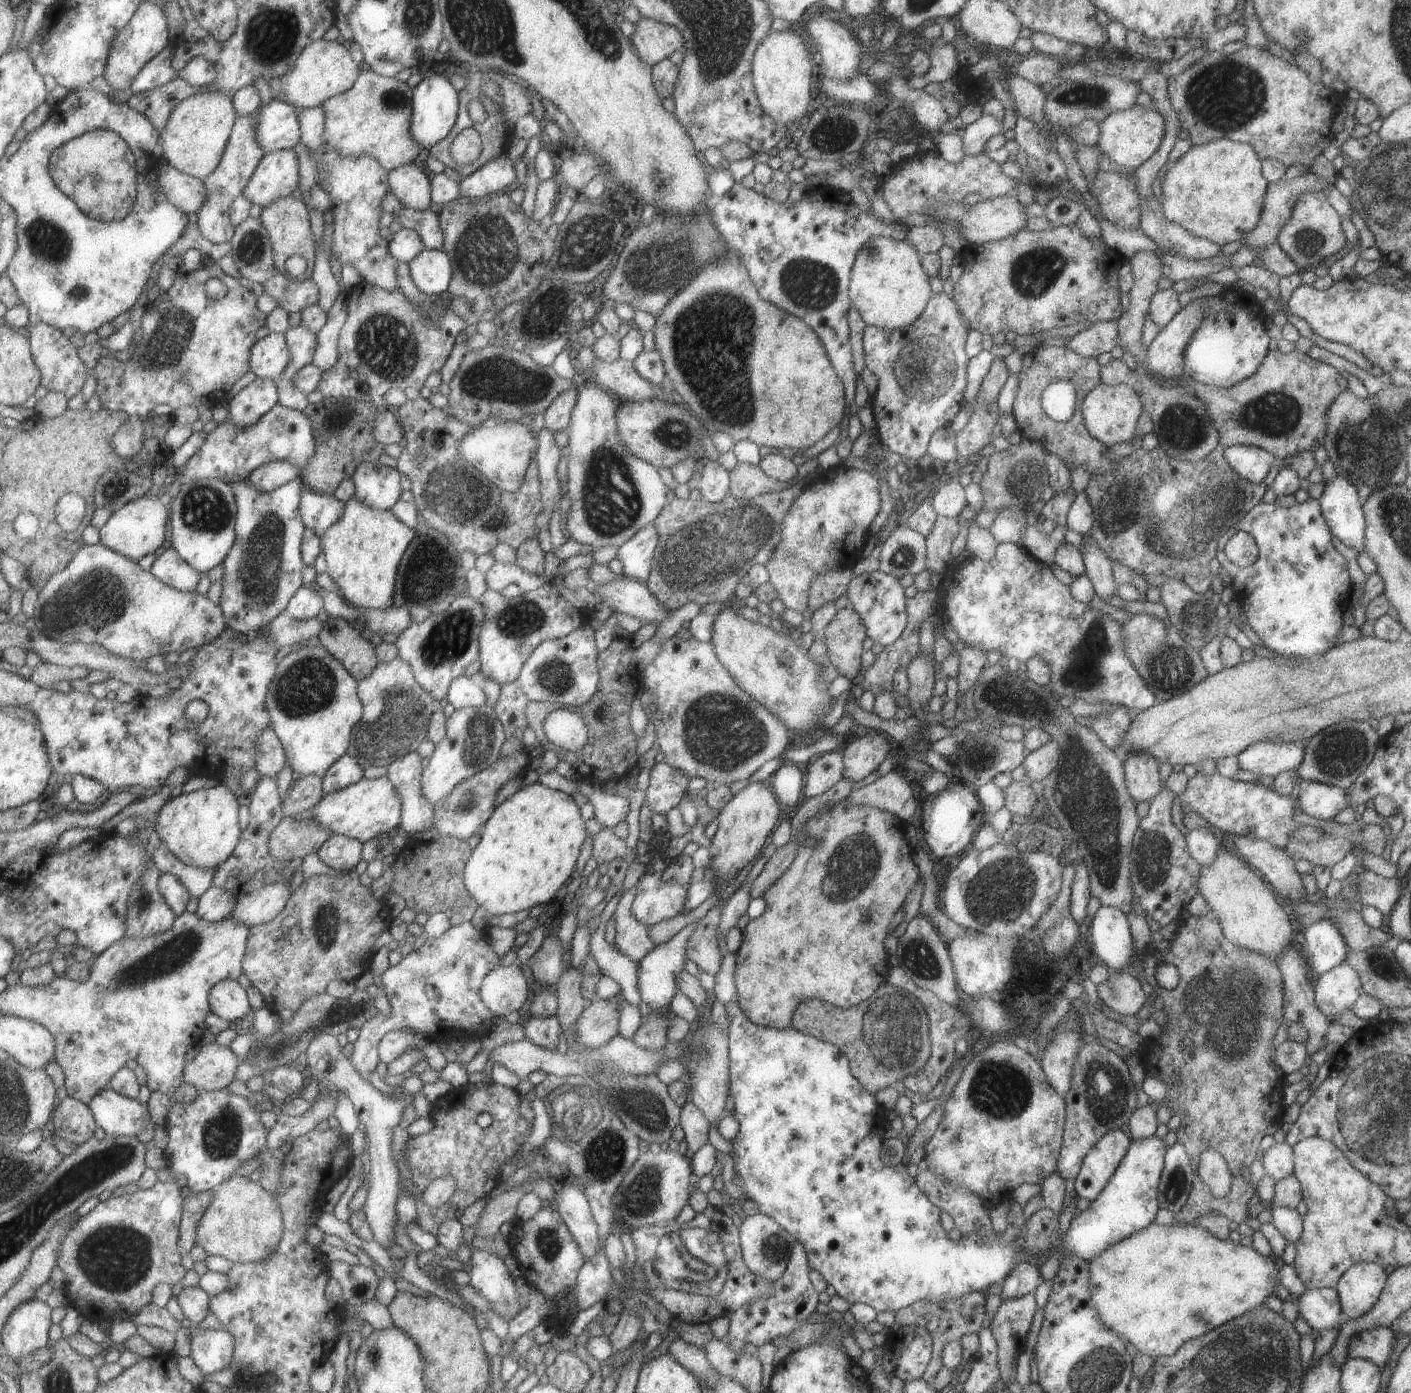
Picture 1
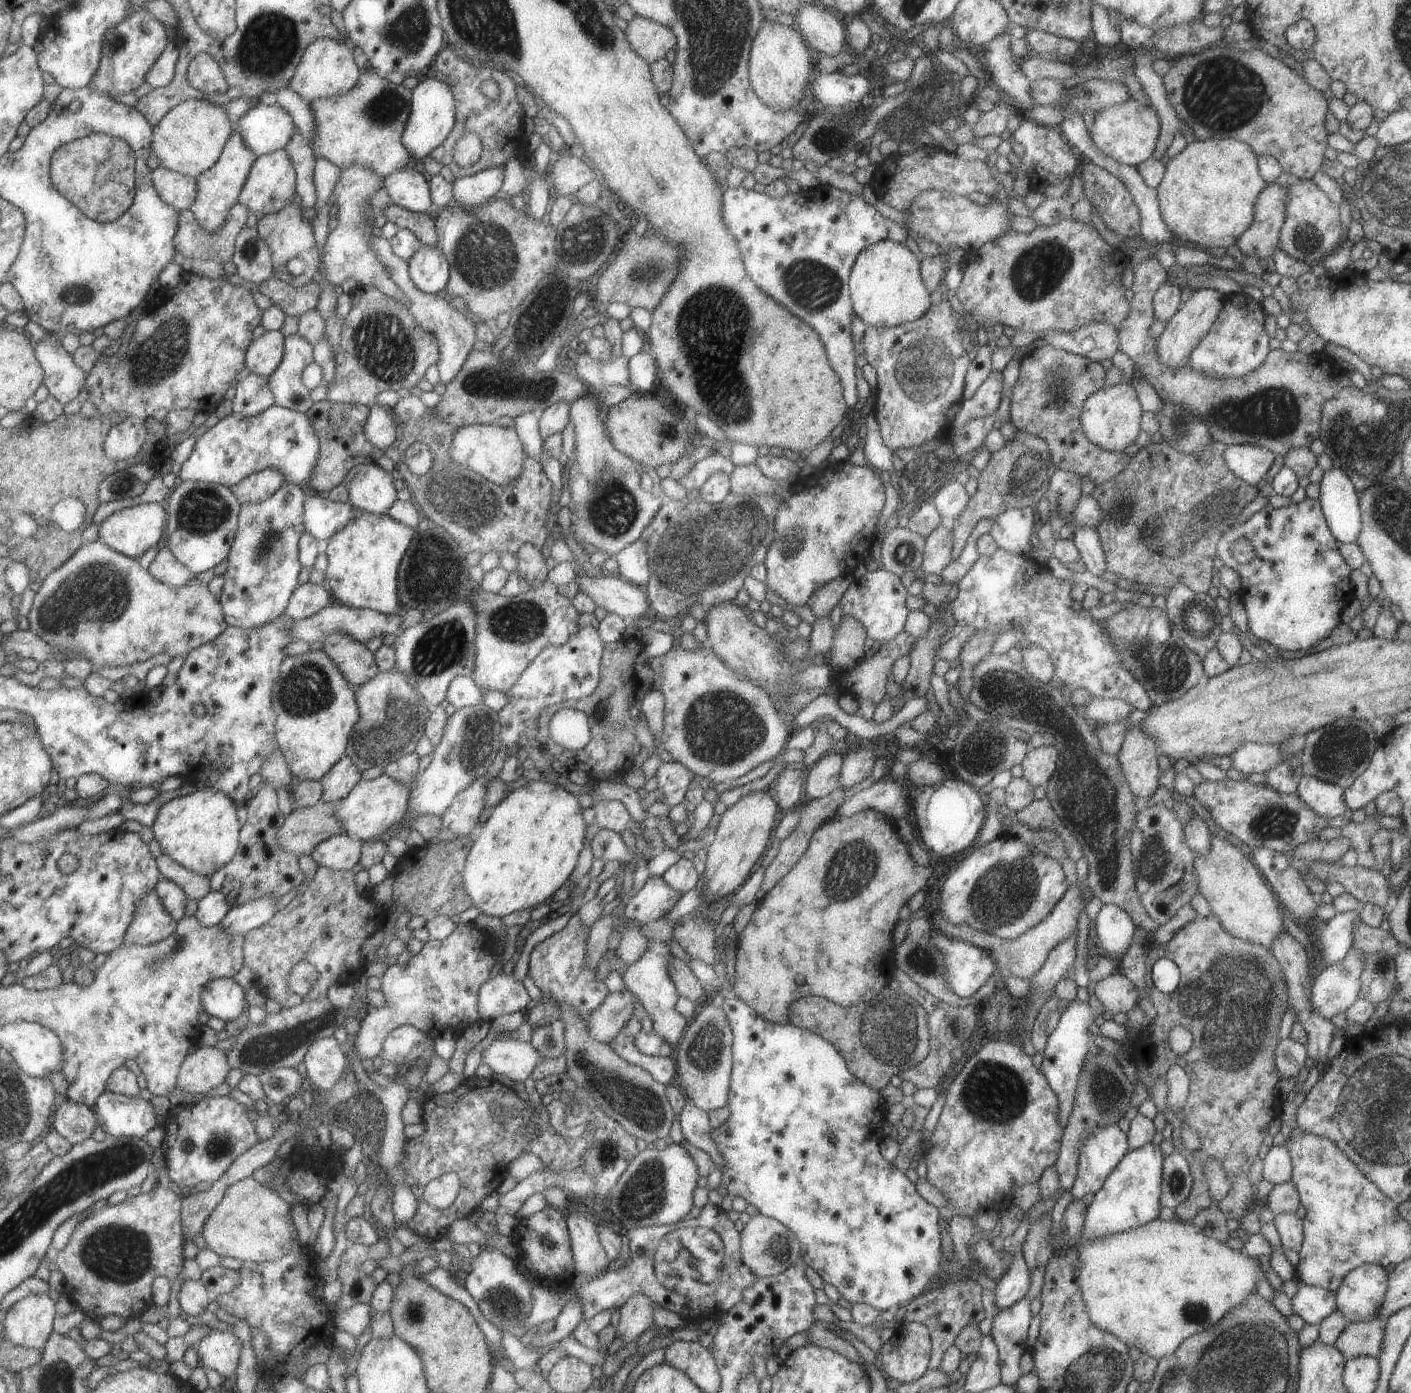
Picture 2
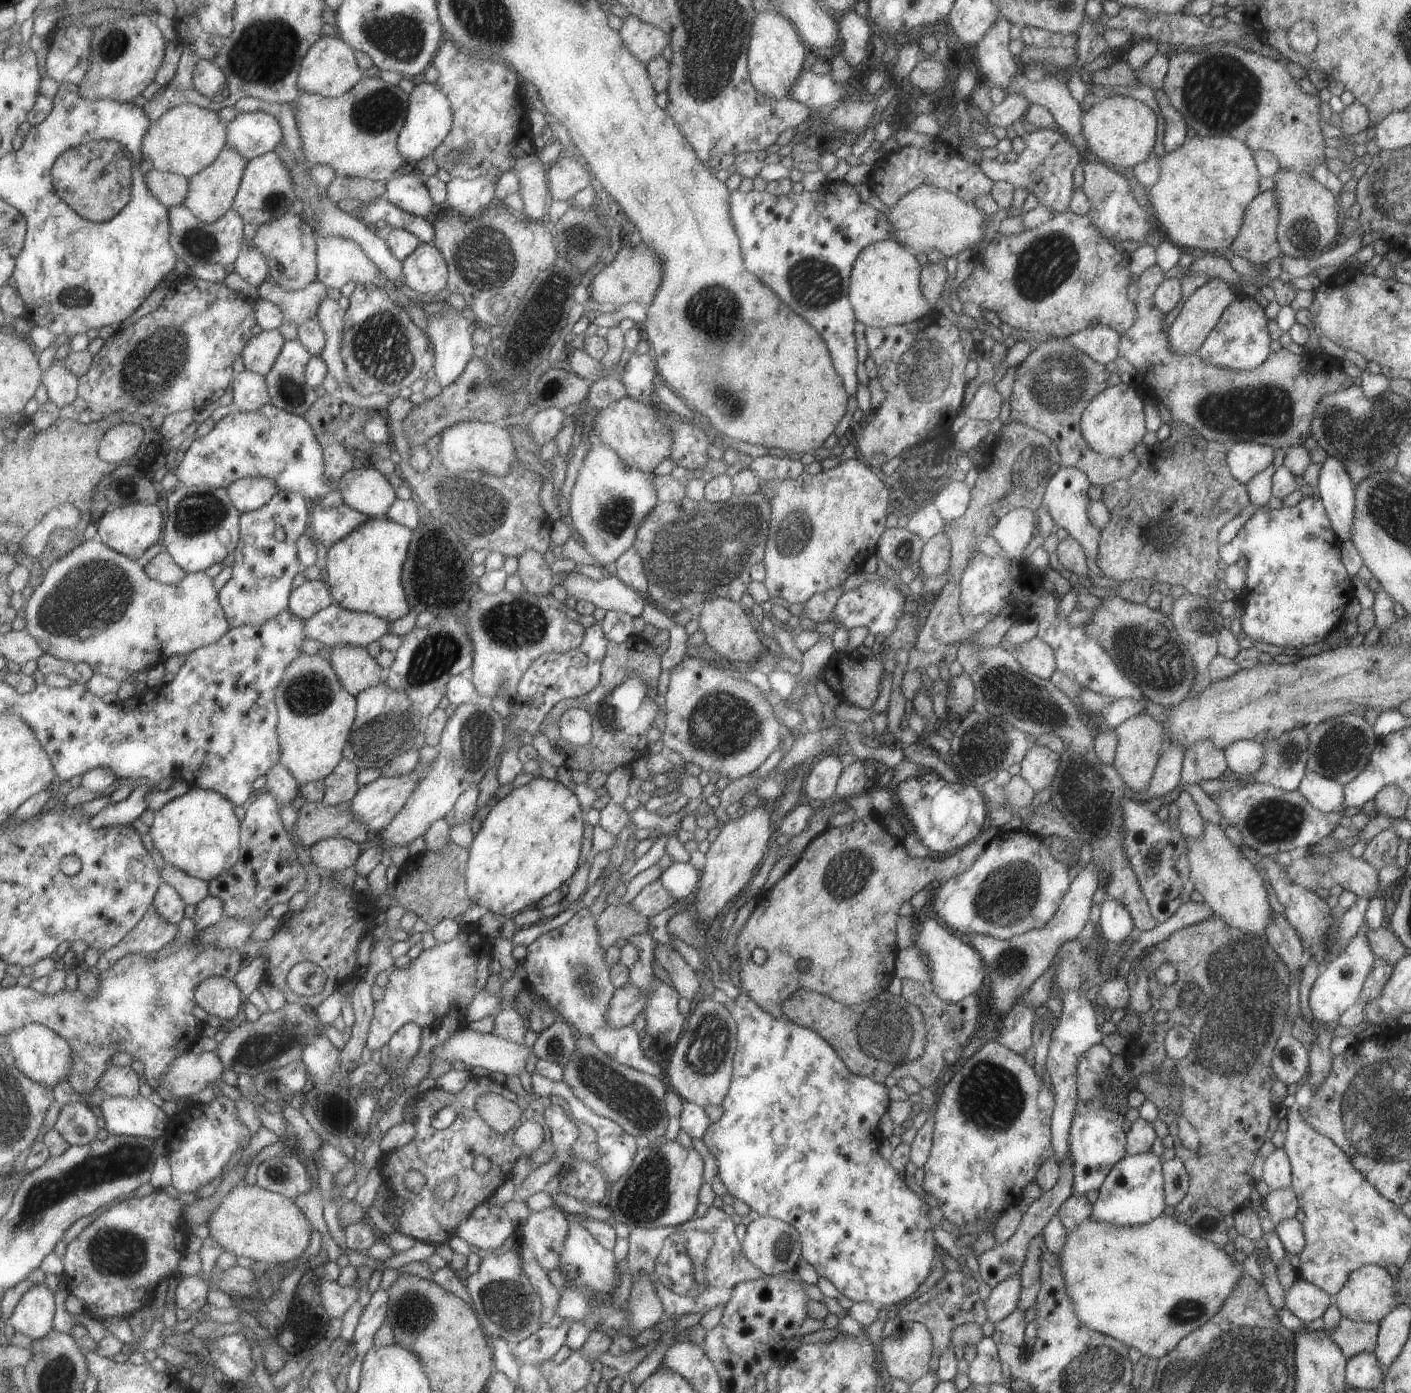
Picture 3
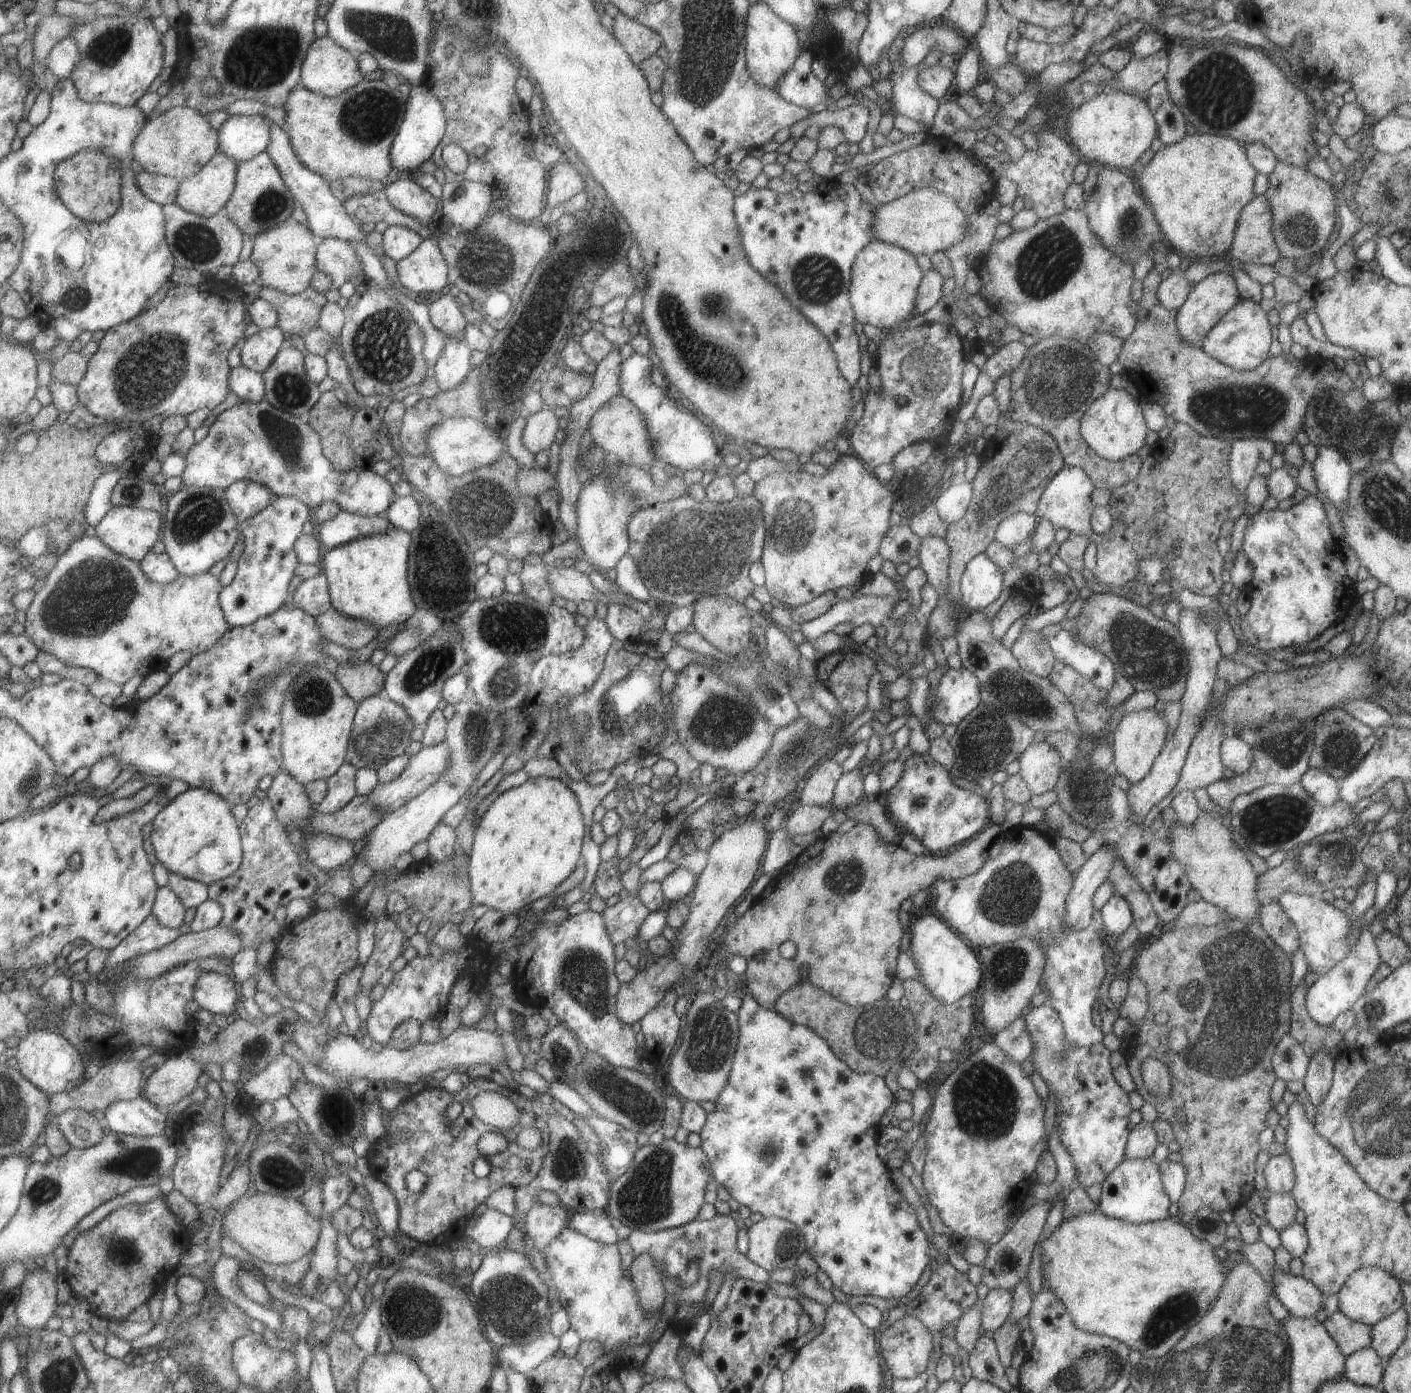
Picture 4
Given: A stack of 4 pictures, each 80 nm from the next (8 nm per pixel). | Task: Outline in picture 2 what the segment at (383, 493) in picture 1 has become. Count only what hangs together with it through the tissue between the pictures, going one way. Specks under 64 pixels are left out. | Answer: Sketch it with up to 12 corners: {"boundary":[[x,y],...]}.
{"boundary":[[377,463],[354,466],[344,481],[350,503],[387,514],[399,500]]}

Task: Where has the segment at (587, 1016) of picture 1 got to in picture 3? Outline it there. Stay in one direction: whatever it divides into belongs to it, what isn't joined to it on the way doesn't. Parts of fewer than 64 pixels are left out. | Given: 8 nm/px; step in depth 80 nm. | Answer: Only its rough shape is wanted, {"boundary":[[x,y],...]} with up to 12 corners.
{"boundary":[[631,983],[615,989],[606,1014],[610,1027],[631,1026],[646,1008]]}

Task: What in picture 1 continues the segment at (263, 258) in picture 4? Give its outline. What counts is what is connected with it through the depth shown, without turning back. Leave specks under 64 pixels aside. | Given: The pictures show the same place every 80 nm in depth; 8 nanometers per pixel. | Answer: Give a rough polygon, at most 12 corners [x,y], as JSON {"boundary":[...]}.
{"boundary":[[289,195],[263,208],[278,272],[299,255],[313,278],[318,242],[310,207]]}

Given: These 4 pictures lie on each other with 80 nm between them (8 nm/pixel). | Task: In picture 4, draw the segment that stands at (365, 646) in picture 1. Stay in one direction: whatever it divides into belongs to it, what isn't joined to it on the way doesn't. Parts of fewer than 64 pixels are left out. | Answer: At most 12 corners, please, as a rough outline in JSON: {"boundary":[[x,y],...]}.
{"boundary":[[368,660],[339,664],[343,688],[361,704],[384,695],[386,674]]}

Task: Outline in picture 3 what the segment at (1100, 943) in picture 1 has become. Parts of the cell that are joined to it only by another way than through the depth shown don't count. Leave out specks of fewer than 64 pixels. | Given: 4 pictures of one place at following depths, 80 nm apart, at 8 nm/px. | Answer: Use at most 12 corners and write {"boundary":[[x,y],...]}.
{"boundary":[[1122,902],[1100,904],[1099,928],[1107,949],[1131,936],[1132,918]]}

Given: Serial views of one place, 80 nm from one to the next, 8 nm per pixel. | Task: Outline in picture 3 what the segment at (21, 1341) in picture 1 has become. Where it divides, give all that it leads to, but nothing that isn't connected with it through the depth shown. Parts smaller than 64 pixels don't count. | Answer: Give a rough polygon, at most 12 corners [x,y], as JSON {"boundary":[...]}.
{"boundary":[[33,1285],[8,1324],[32,1341],[53,1331],[55,1292]]}

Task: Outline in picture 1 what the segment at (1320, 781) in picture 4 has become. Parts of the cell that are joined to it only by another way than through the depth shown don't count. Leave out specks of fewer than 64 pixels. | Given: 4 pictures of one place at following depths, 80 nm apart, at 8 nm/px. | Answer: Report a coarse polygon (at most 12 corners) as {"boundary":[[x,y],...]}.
{"boundary":[[1298,778],[1300,810],[1331,820],[1348,788]]}

